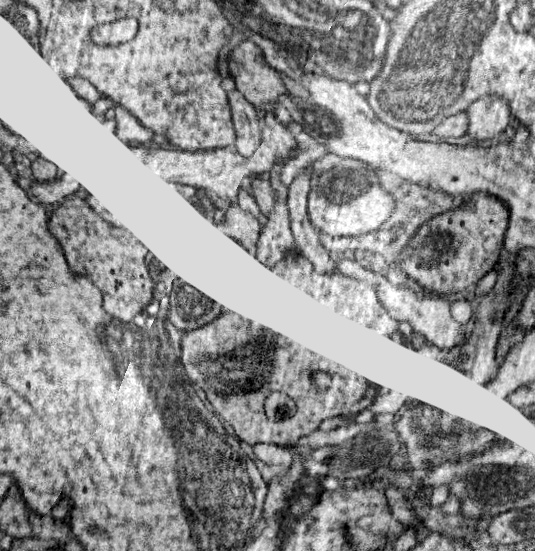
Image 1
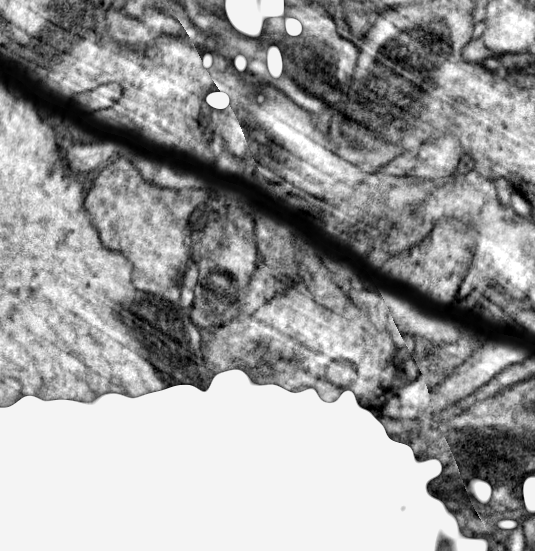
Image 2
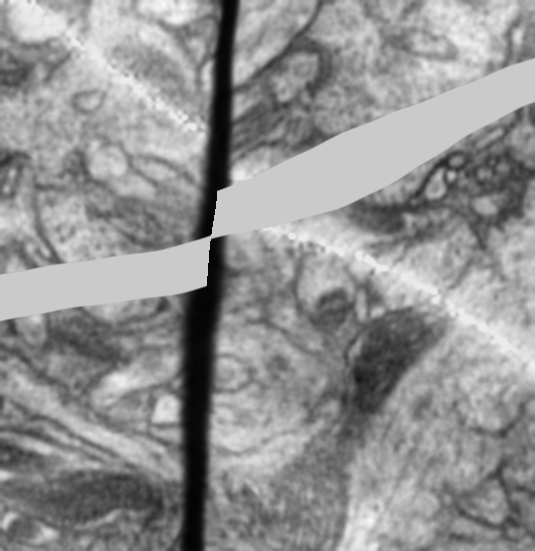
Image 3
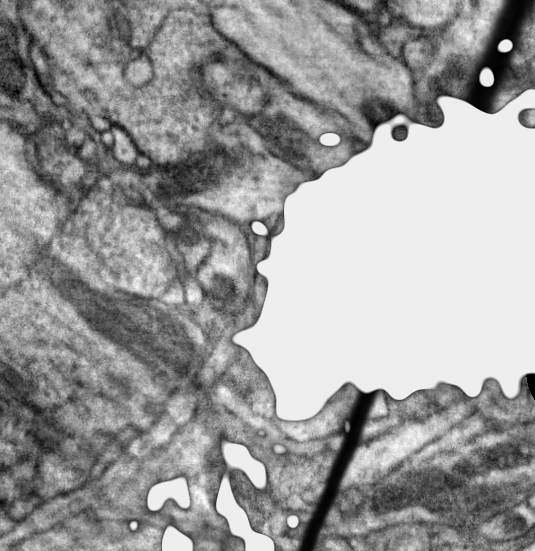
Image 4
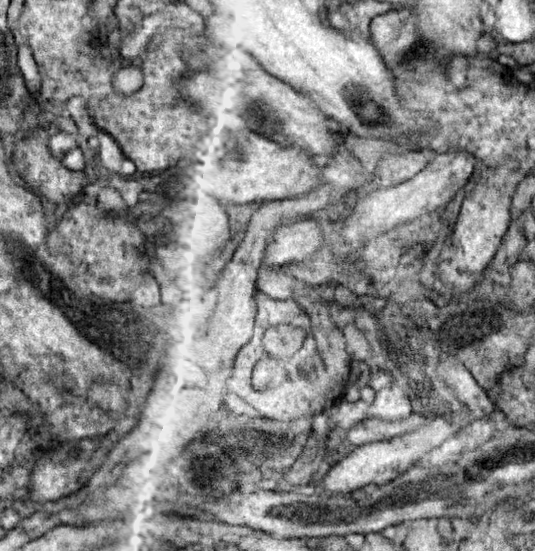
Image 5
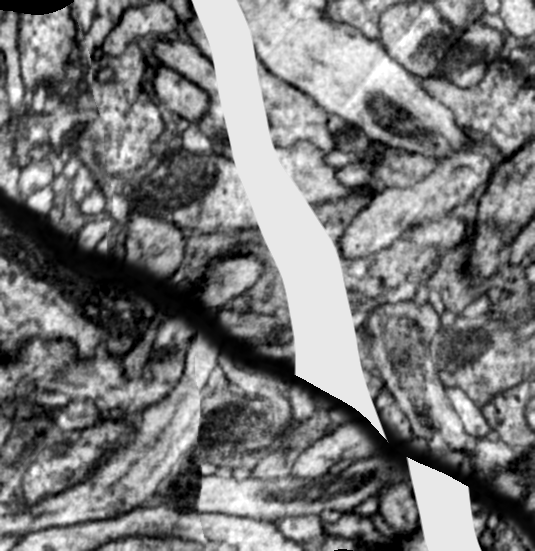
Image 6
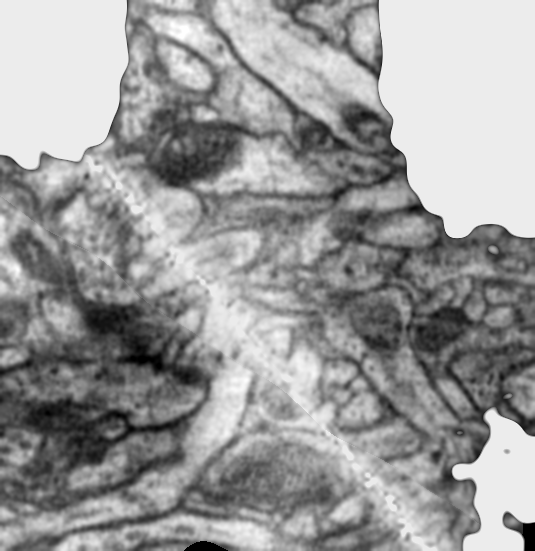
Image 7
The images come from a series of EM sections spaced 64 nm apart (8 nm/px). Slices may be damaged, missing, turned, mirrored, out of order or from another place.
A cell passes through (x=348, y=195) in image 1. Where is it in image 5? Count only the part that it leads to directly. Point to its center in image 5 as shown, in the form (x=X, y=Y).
(x=297, y=239)

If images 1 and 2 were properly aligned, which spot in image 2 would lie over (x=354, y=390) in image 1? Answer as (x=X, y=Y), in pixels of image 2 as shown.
(x=379, y=381)

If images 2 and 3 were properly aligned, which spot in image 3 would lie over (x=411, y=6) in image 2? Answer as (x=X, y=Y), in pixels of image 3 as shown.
(x=147, y=24)

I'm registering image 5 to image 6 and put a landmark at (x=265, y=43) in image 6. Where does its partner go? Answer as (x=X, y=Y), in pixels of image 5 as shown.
(x=257, y=42)

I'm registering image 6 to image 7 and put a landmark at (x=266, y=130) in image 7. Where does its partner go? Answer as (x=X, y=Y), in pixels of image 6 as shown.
(x=291, y=136)

